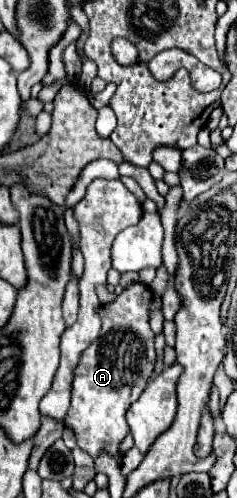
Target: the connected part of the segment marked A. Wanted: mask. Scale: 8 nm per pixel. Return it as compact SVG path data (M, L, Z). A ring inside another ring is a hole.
M135 282L125 288L111 304L101 306L101 334L95 344L91 344L79 356L79 362L73 370L71 386L71 408L65 416L65 424L77 436L79 448L89 452L93 458L105 448L109 454L117 456L119 442L129 432L125 422L127 408L139 398L145 390L147 380L151 378L155 364L153 332L149 328L153 292L143 282ZM145 292L149 302L145 300Z

